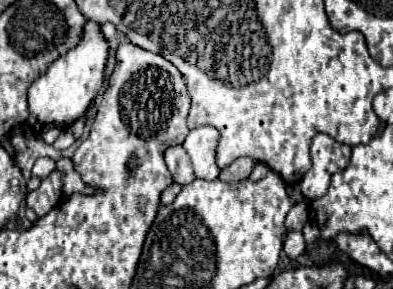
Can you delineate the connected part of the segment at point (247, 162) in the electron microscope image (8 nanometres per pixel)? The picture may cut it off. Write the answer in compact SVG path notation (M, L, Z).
M239 157L231 165L227 165L225 169L221 169L219 179L227 181L227 183L235 183L235 181L247 179L251 175L253 167L255 167L255 161L251 157Z

